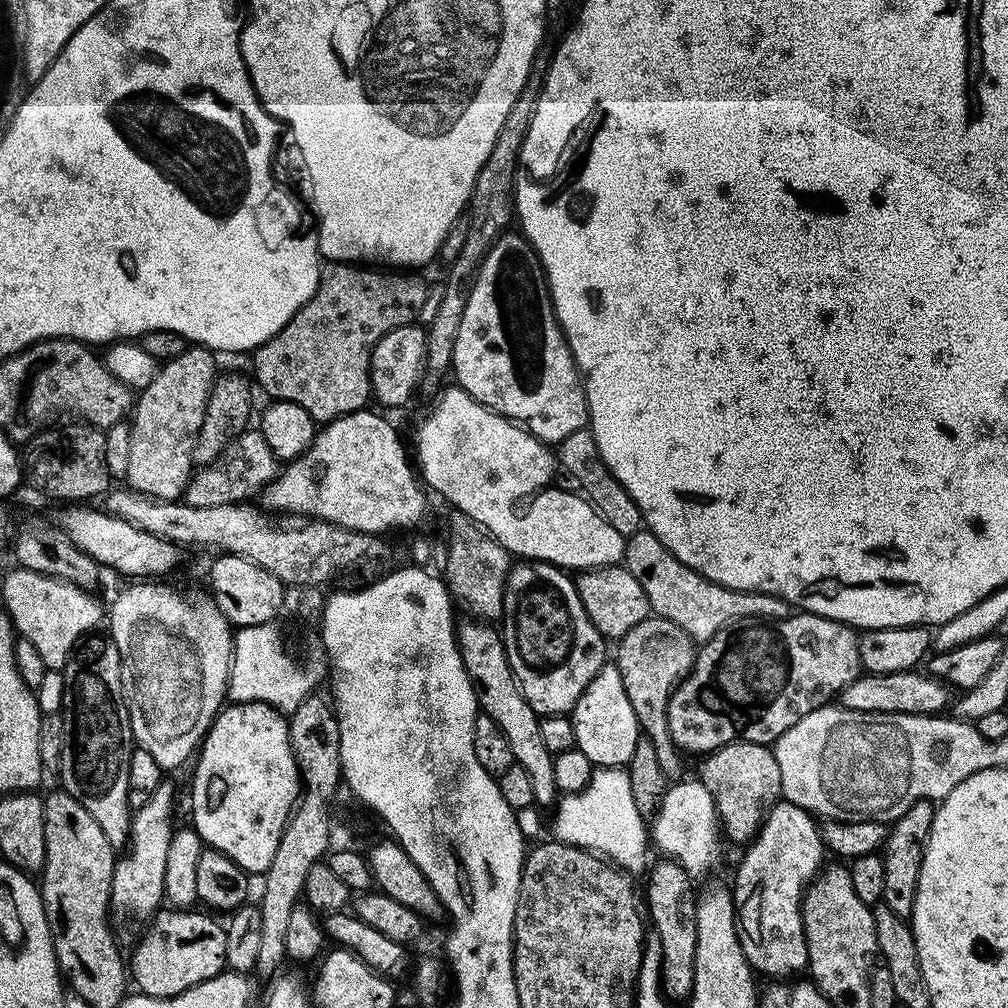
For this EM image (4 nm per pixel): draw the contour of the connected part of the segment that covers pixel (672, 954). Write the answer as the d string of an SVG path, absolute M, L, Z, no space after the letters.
M660 860L650 874L650 884L645 887L646 912L652 927L656 930L655 935L661 944L662 973L661 989L663 995L669 1000L685 1001L692 993L693 988L693 962L697 950L698 926L697 926L697 899L698 894L692 884L693 879L680 864L669 860Z

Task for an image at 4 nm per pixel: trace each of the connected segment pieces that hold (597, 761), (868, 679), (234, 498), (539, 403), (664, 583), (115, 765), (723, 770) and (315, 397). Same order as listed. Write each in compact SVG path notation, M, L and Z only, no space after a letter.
M605 667L602 674L592 680L570 719L576 725L576 747L590 758L592 765L623 769L629 764L642 731L624 692L623 679L615 667Z
M923 671L895 672L894 674L862 674L838 694L839 707L866 712L870 716L934 716L945 711L949 685L943 679Z
M247 430L241 433L239 437L225 451L223 457L211 464L209 467L201 467L199 471L193 475L186 493L187 503L197 505L202 502L203 507L217 508L223 504L238 504L241 502L251 501L251 496L256 496L260 491L267 489L269 485L277 479L278 461L274 453L270 450L270 446L266 446L266 438L259 430Z
M501 235L480 262L476 279L466 293L468 301L458 326L450 368L453 373L456 371L455 383L472 399L491 408L499 416L519 422L541 442L559 442L585 427L588 403L584 397L582 377L568 349L568 341L560 331L547 287L543 283L536 284L538 257L529 250L530 245L523 235L515 235Z
M637 530L627 537L622 564L634 574L634 578L638 578L649 609L662 619L676 623L695 642L714 638L714 634L737 622L775 622L783 620L790 612L789 605L779 596L737 592L684 567L651 530Z
M89 635L79 645L78 651L69 659L62 672L64 682L62 723L66 735L58 775L64 783L61 784L63 791L78 798L78 802L82 802L86 810L90 810L90 818L94 818L94 822L102 826L102 834L106 834L113 849L120 850L129 843L130 825L133 818L133 813L128 807L128 767L134 751L134 741L132 728L126 722L128 708L124 704L124 691L122 690L124 672L120 669L118 646L107 635L96 635Z
M736 741L709 753L698 772L698 779L715 798L717 817L725 839L739 846L751 843L769 809L783 797L782 774L775 751L767 745Z
M336 262L325 267L316 293L292 315L292 321L277 336L272 336L251 353L250 359L256 367L255 383L259 387L261 384L272 400L294 402L317 422L337 420L369 407L374 346L387 332L411 325L411 320L423 310L428 300L428 288L418 277L407 276L404 270L375 272L372 268L375 267L357 266L352 262Z

